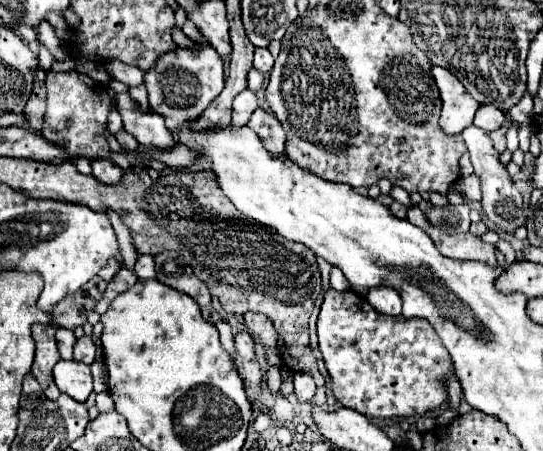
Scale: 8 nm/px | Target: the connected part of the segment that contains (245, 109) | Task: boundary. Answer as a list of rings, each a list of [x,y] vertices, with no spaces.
[[[245,88],[243,92],[239,92],[233,100],[233,120],[231,126],[243,126],[249,122],[251,112],[257,108],[257,96],[253,90]]]

